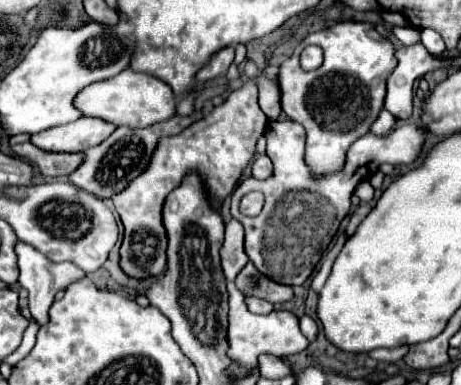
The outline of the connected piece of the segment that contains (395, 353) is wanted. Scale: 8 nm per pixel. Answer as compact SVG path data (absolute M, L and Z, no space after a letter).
M398 346L398 348L376 348L376 350L370 350L368 356L374 358L374 360L382 360L382 362L398 362L404 358L408 346Z

